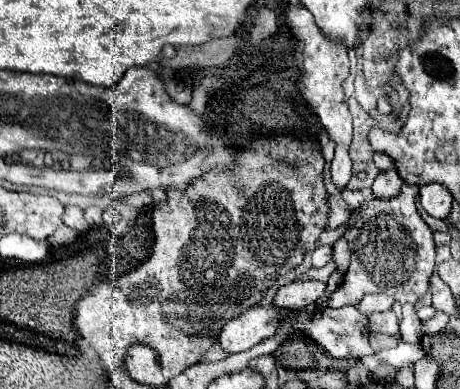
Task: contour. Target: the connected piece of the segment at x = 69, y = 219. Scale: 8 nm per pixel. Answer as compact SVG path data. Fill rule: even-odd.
M71 205L71 207L65 207L65 213L63 213L63 223L77 229L77 231L87 231L89 229L89 223L85 221L83 217L83 209L77 207L77 205Z

